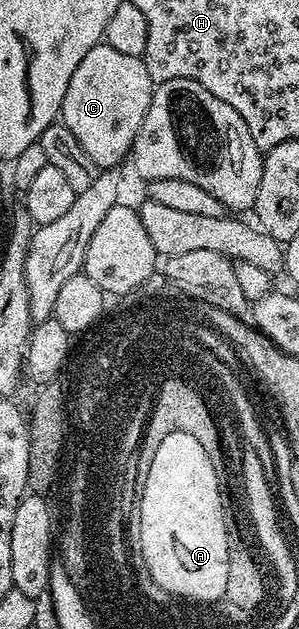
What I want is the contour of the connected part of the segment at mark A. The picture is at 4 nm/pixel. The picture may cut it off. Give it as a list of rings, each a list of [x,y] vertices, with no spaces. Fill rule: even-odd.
[[[166,436],[161,442],[161,446],[157,446],[157,454],[153,454],[153,462],[149,466],[146,476],[142,477],[143,497],[140,497],[139,503],[142,506],[141,514],[141,560],[144,567],[147,568],[154,582],[154,587],[167,588],[167,592],[171,596],[180,596],[183,600],[196,600],[199,604],[211,604],[222,601],[226,594],[226,585],[223,581],[227,578],[227,552],[226,537],[223,534],[222,513],[225,511],[223,504],[223,496],[221,486],[217,482],[217,470],[213,470],[213,462],[209,460],[209,454],[205,454],[205,448],[195,443],[195,440],[189,436]]]

